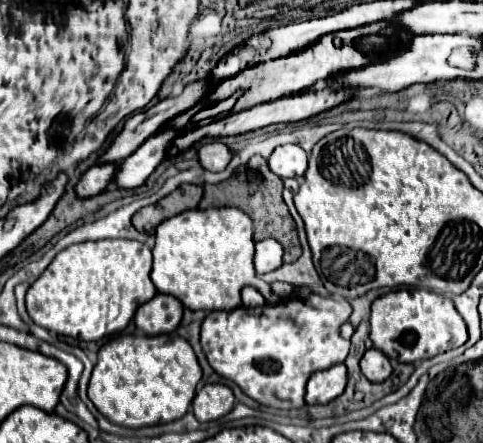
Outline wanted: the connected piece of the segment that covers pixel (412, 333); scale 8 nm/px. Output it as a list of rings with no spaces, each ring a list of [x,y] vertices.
[[[398,290],[380,296],[372,304],[370,338],[374,348],[382,350],[388,358],[400,362],[416,362],[448,352],[466,342],[466,324],[456,312],[450,298],[430,290]]]

